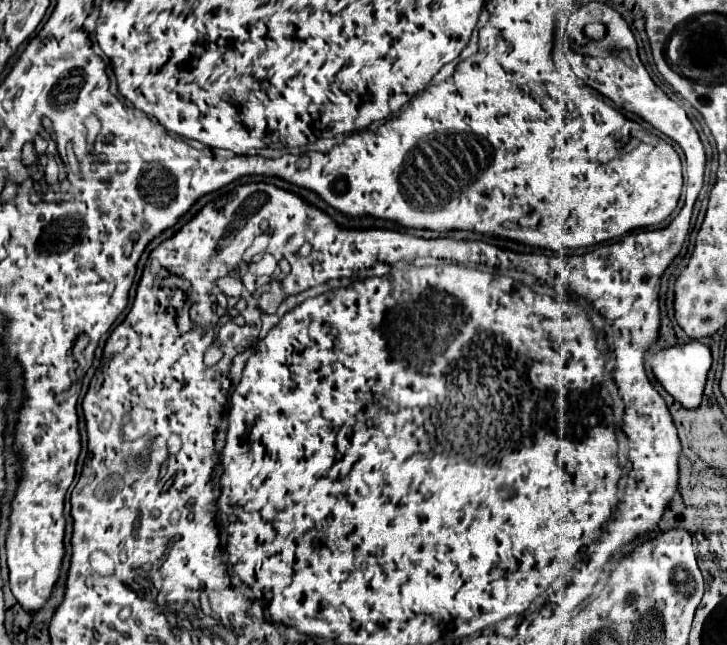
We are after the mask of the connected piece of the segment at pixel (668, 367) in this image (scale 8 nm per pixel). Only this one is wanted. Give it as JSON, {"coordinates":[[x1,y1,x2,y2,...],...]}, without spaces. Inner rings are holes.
{"coordinates":[[691,341,691,343,685,343,685,345,677,345,677,347,665,349,665,351,657,353,653,357,653,361,651,361,651,369,653,369,655,377,657,377,657,381,685,409,697,409,701,405,701,401,703,401,703,387,707,383,709,367,711,367,709,347,699,343,699,341]]}

